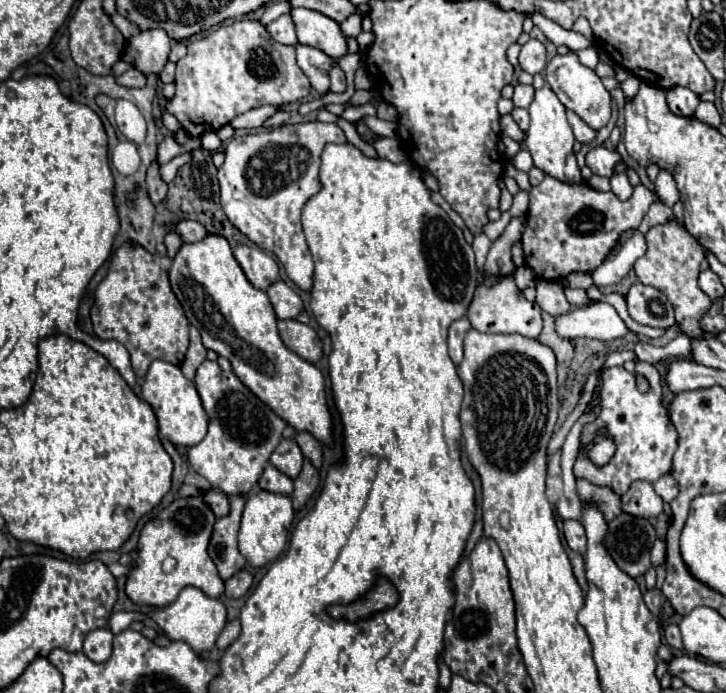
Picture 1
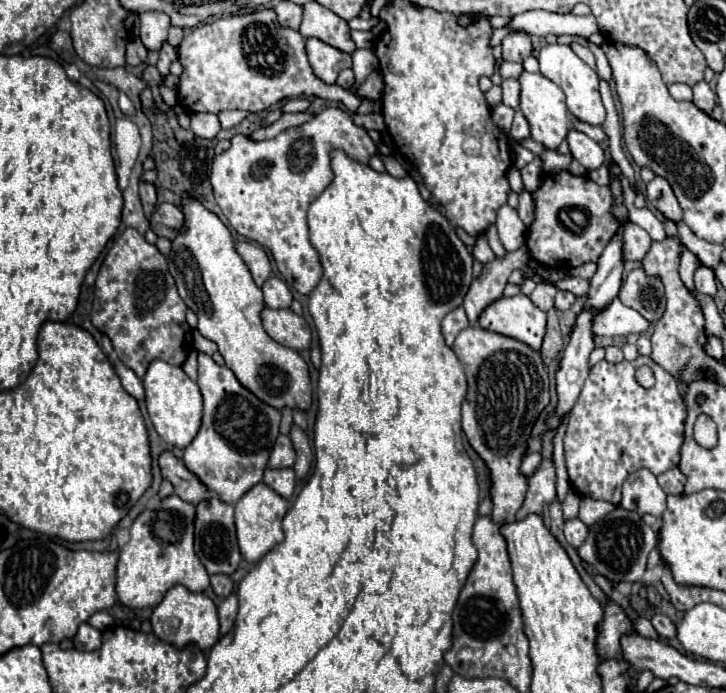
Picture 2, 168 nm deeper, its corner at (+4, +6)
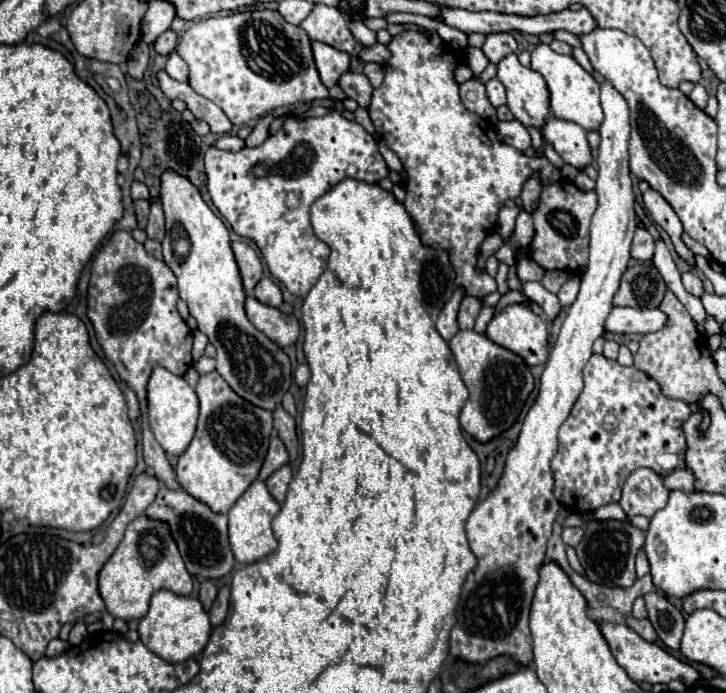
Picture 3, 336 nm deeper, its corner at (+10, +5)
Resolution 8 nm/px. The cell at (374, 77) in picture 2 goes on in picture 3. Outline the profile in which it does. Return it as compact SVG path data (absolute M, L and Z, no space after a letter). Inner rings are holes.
M370 62L370 64L364 66L364 74L366 74L366 78L370 80L370 84L372 84L374 88L378 88L378 86L382 84L382 78L384 78L384 68L382 68L382 64Z

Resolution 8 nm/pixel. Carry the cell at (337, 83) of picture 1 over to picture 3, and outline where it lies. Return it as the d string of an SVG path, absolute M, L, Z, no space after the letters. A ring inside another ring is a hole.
M344 72L340 76L340 88L344 94L360 104L360 108L368 108L372 100L372 86L364 74L354 74L354 72Z

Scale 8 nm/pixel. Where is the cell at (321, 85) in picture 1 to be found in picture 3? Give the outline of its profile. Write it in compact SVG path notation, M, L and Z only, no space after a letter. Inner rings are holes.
M312 42L312 54L314 62L320 74L320 80L326 88L332 88L338 78L350 68L350 56L346 52L340 52L324 42Z

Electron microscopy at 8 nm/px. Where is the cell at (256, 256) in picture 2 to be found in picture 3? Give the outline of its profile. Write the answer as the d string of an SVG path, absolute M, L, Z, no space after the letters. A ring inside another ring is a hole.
M232 242L232 250L242 274L242 284L248 296L252 296L254 286L258 284L258 280L262 278L262 262L256 254L256 250L252 246L248 246L246 242Z

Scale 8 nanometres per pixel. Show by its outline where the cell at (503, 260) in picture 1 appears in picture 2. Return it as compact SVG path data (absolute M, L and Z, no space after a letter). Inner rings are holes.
M522 245L520 249L506 253L504 259L494 259L484 265L482 275L472 281L462 303L472 327L478 325L478 317L482 309L486 309L486 305L494 303L498 297L502 297L502 291L508 283L510 273L516 267L522 267L524 263L528 263L528 259L530 259L530 251L526 249L526 245Z

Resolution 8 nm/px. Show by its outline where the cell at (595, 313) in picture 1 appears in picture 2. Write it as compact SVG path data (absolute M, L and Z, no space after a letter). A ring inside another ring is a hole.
M614 299L604 311L594 315L594 333L596 335L630 335L630 333L644 333L650 327L650 321L646 321L638 311L622 305L620 299Z

